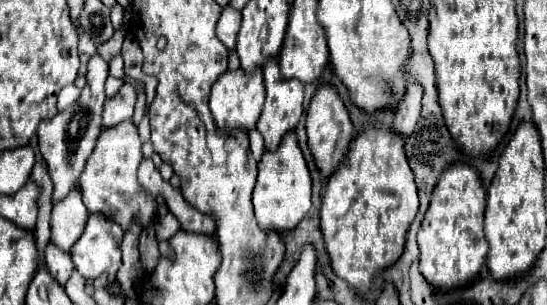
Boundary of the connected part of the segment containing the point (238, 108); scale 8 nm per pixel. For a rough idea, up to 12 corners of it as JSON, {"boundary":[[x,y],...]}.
{"boundary":[[261,69],[225,71],[211,87],[219,129],[249,129],[259,119]]}

